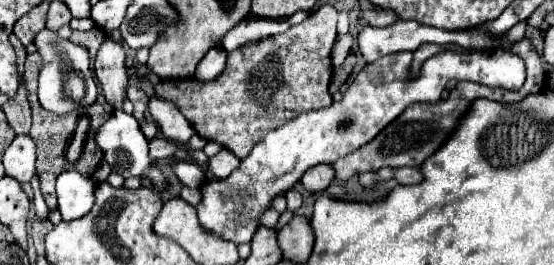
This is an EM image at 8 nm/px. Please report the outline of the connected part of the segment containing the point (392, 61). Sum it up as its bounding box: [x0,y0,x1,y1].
[196,50,526,244]

